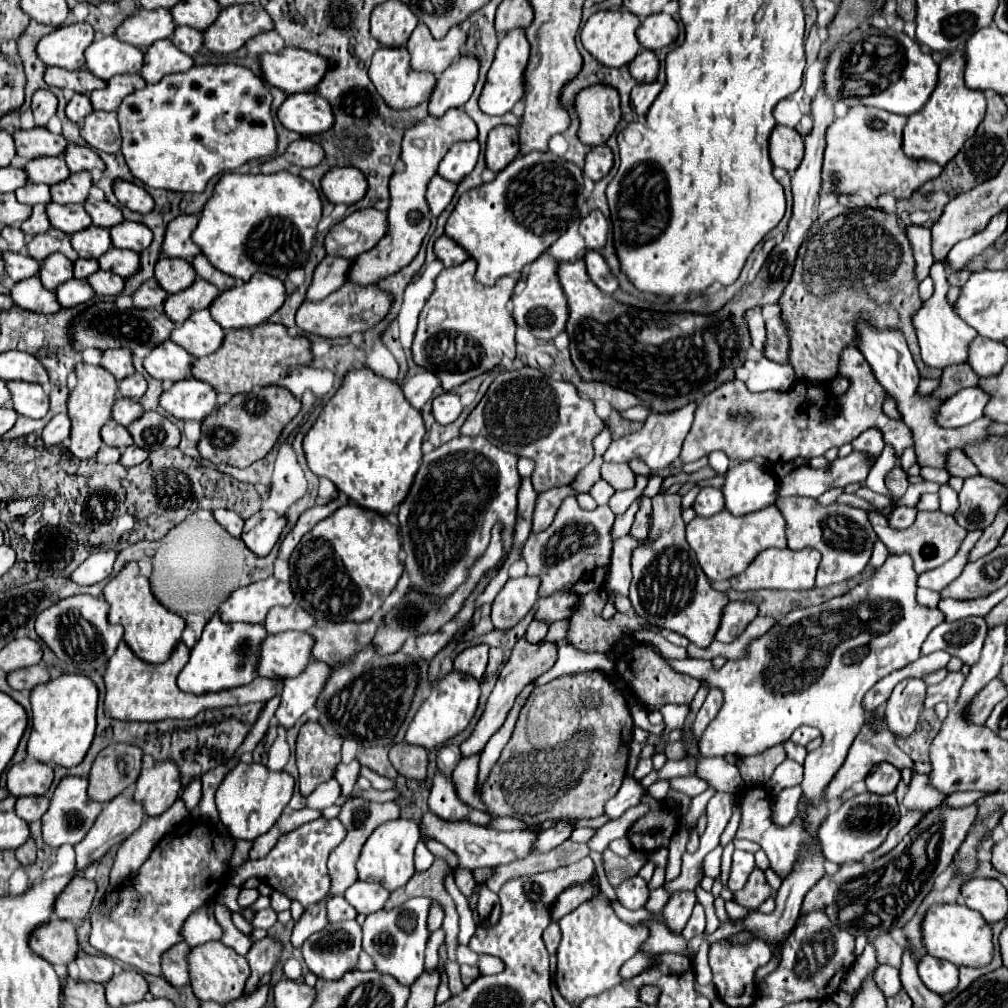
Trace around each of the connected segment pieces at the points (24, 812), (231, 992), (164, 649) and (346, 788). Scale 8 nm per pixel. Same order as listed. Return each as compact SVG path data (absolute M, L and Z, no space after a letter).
M26 796L16 800L16 814L26 820L28 824L34 820L40 820L42 814L48 810L48 798L46 796Z
M206 942L190 948L190 986L198 1000L214 1000L226 1004L244 994L244 984L250 976L250 968L244 956L236 954L222 942Z
M126 562L126 566L114 578L110 578L110 582L104 586L104 598L110 604L108 620L124 626L124 640L138 658L160 664L170 656L184 630L184 620L158 604L150 590L148 578L140 572L138 562Z
M354 758L352 762L348 764L338 764L336 766L336 772L334 772L334 778L338 780L338 784L342 786L342 794L348 796L352 792L352 786L354 782L358 780L358 770L360 770L360 762Z

